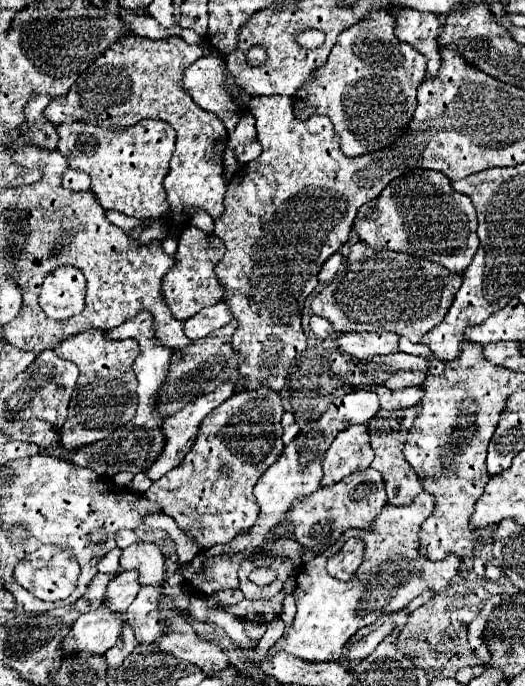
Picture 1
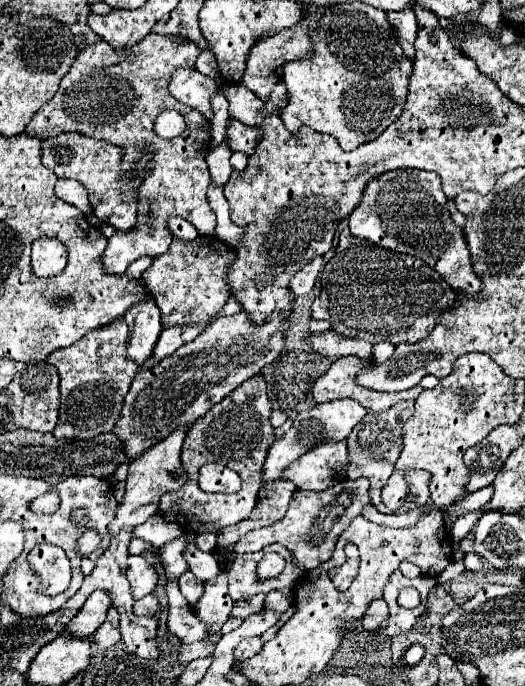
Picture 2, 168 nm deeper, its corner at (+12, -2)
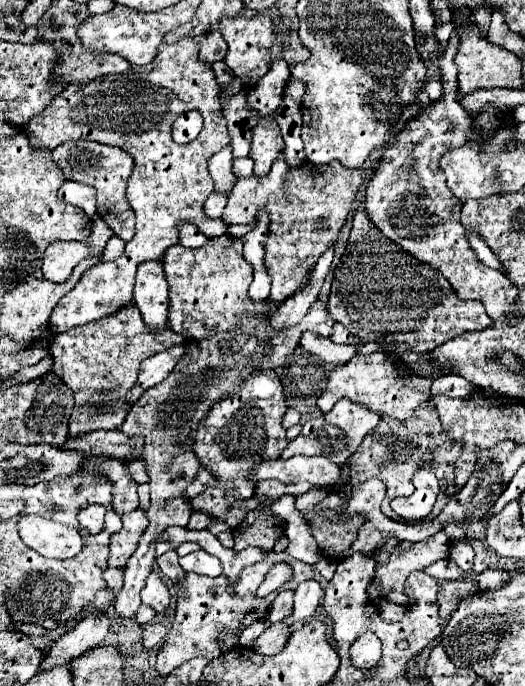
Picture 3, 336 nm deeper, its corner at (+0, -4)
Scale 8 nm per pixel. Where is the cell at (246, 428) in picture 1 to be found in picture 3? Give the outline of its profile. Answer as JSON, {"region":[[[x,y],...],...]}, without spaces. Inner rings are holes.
{"region":[[[274,371],[252,373],[234,395],[218,401],[198,425],[194,435],[194,453],[200,463],[216,477],[216,485],[190,499],[192,511],[202,511],[214,519],[226,519],[232,505],[240,499],[254,495],[254,481],[250,473],[264,461],[280,459],[282,449],[288,445],[282,417],[286,413],[282,383]],[[230,489],[230,493],[226,493]]]}

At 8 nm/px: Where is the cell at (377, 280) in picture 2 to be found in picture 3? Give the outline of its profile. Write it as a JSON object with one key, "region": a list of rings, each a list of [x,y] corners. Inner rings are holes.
{"region":[[[360,205],[354,215],[354,227],[340,263],[334,269],[334,283],[328,297],[328,315],[342,323],[358,341],[376,341],[390,345],[396,343],[398,349],[426,353],[434,347],[462,335],[464,331],[480,331],[490,327],[494,321],[486,315],[480,301],[462,301],[452,289],[450,281],[432,265],[426,265],[406,253],[402,247],[384,237],[368,219],[364,207]]]}

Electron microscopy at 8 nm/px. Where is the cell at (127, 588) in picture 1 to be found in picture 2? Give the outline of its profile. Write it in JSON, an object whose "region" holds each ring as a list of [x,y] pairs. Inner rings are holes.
{"region":[[[94,591],[84,603],[84,607],[78,611],[78,615],[66,625],[68,633],[76,633],[76,637],[90,637],[104,623],[110,605],[112,601],[108,593]]]}

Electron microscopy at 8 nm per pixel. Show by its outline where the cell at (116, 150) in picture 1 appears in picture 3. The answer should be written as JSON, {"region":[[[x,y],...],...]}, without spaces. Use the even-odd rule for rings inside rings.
{"region":[[[68,141],[52,151],[52,161],[62,167],[66,179],[92,185],[98,191],[98,213],[120,239],[130,241],[134,237],[136,217],[126,199],[126,181],[134,167],[134,159],[130,153],[122,151],[120,147],[100,145],[96,141]]]}

